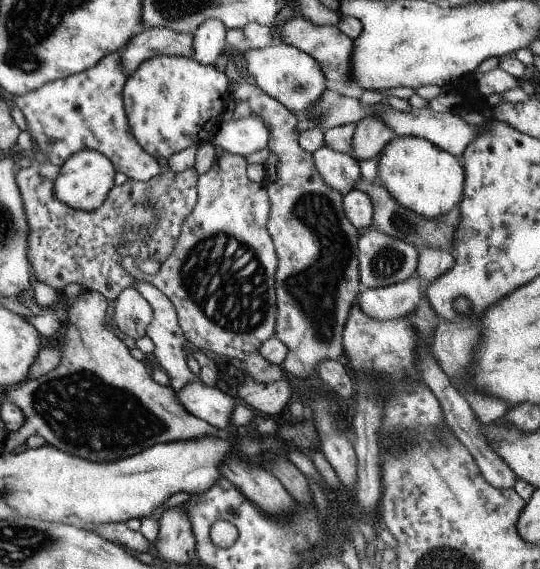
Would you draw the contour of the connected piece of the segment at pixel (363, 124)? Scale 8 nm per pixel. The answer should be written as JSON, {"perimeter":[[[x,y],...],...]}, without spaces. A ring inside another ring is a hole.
{"perimeter":[[[379,115],[361,119],[355,125],[347,154],[357,162],[372,159],[393,137],[394,134],[381,122]]]}

